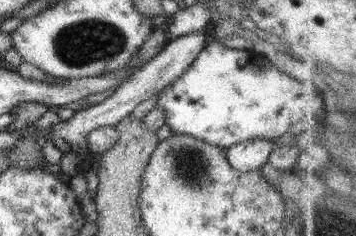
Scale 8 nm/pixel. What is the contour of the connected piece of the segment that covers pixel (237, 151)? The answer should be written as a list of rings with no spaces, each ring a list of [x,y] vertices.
[[[258,139],[244,141],[225,149],[225,156],[232,169],[236,171],[254,171],[262,168],[268,161],[268,155],[279,145]]]

